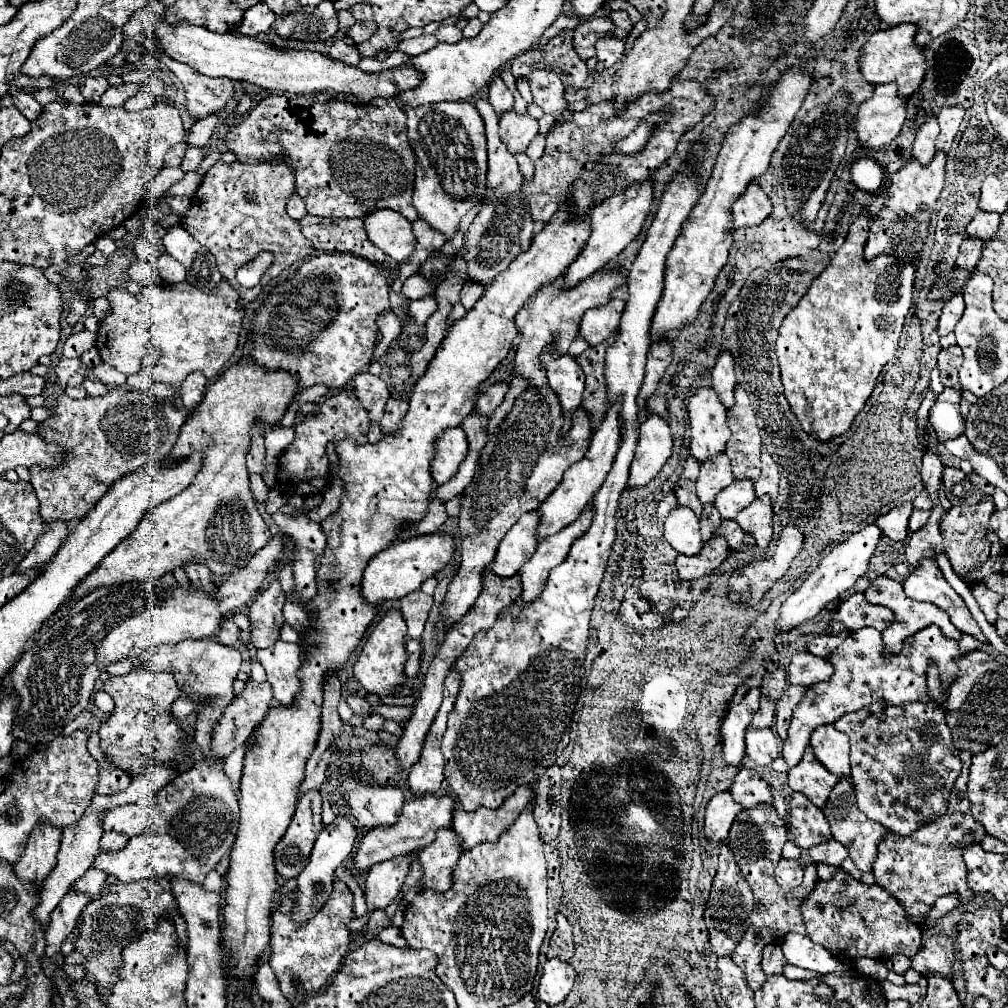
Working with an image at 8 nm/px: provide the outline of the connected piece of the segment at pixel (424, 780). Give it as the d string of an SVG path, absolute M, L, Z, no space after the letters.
M450 672L444 682L446 688L444 688L442 706L436 714L434 724L428 730L428 736L426 736L426 742L422 748L422 756L408 774L408 786L414 796L424 796L424 794L436 792L444 780L444 758L440 752L440 742L446 732L448 714L452 712L456 696L458 696L458 684L460 684L460 676Z

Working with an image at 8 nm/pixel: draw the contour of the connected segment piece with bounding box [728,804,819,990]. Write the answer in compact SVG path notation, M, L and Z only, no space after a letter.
M760 804L754 810L742 810L738 814L736 822L732 824L730 836L728 836L728 846L732 848L736 862L738 862L744 878L748 880L748 884L754 892L754 910L750 914L750 926L746 930L746 934L742 936L740 944L736 946L736 952L732 956L734 964L744 970L746 982L752 990L758 990L766 980L766 974L760 968L760 958L762 958L764 946L766 944L780 944L782 938L790 932L806 934L802 914L800 914L800 904L802 904L802 900L806 900L810 896L810 892L819 879L816 864L812 863L804 868L802 884L797 888L791 891L782 890L776 884L774 868L780 860L780 852L782 852L782 846L786 840L788 840L786 822L780 820L774 806L768 806L768 804Z

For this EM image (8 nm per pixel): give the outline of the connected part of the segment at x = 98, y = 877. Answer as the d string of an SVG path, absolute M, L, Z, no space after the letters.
M88 868L86 872L84 872L84 876L80 878L80 880L76 880L76 888L80 890L80 892L86 892L88 896L94 896L94 894L98 894L100 892L100 888L104 886L104 880L106 880L106 872L102 872L102 870L98 870L98 868Z

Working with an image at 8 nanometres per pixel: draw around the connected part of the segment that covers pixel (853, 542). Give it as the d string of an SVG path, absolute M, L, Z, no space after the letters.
M870 524L870 526L862 528L858 534L844 540L842 544L834 546L832 552L808 576L808 580L802 582L802 586L794 594L790 594L786 598L786 602L782 604L780 618L776 620L778 632L790 632L790 630L802 626L804 622L812 620L818 612L822 612L830 602L838 600L846 590L850 590L854 586L854 582L868 570L868 562L872 558L872 552L874 552L878 540L880 540L880 534L882 534L880 528L876 524Z

